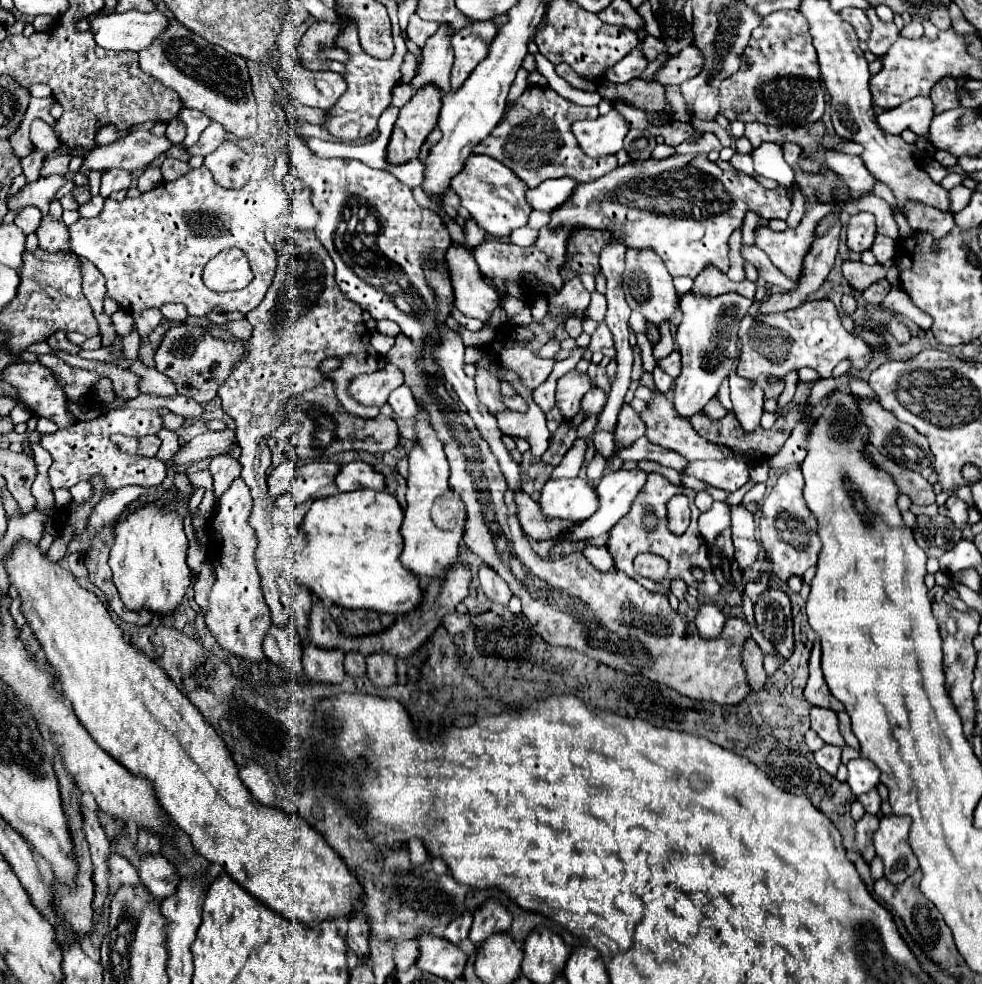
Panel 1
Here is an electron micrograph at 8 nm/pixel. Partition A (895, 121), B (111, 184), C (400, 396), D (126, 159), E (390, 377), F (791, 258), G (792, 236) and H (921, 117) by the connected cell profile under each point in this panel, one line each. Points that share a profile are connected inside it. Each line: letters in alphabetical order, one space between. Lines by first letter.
A H
B
C
D
E
F G

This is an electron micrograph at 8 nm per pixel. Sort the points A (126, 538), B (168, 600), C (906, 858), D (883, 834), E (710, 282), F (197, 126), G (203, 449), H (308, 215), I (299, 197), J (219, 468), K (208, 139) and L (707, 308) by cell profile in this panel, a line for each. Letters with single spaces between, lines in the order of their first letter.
A B
C D
E
F
G
H I
J
K
L

